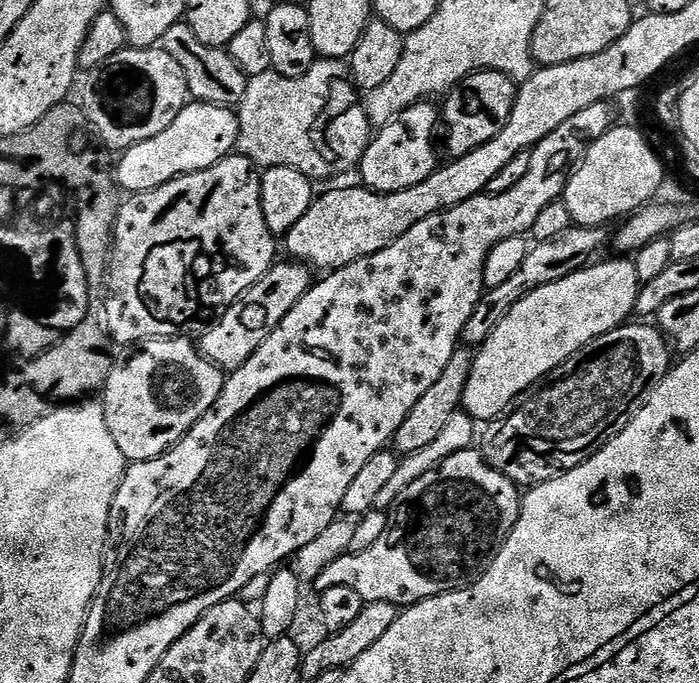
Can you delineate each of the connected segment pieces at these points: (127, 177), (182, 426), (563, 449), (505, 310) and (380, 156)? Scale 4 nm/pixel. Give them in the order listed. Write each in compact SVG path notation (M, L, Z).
M190 102L158 134L158 138L150 138L146 142L138 142L133 148L123 149L120 165L114 168L114 179L125 193L149 192L166 182L176 180L179 176L185 176L191 172L201 172L210 166L214 166L218 161L226 159L233 155L234 149L240 142L240 117L231 107L222 104L202 104L199 102Z
M155 336L152 340L145 340L139 345L138 350L136 350L140 352L134 353L125 364L117 363L115 367L113 367L112 373L109 374L108 381L104 383L102 389L102 403L104 405L104 413L106 414L106 426L110 430L110 434L114 434L114 442L118 442L118 450L122 450L125 461L153 460L161 456L163 452L169 452L203 416L215 408L218 398L224 389L224 381L226 379L225 369L219 368L217 364L207 360L199 347L197 347L193 341L191 344L190 341L191 339L182 336Z
M625 322L591 340L580 352L574 353L565 364L550 373L539 387L529 391L495 425L496 433L486 447L486 459L493 468L520 486L552 480L559 473L569 472L586 462L589 456L602 450L615 436L622 434L626 426L630 426L634 414L646 406L648 393L667 378L674 364L669 341L659 327L652 325L651 328L648 322L632 323Z
M573 226L566 234L560 234L558 238L554 238L550 242L533 243L519 270L507 282L502 282L502 286L487 289L484 297L478 302L478 306L474 306L474 314L470 314L470 322L466 322L464 327L463 343L468 346L484 344L486 338L490 338L490 334L494 334L494 330L498 330L502 318L506 318L506 314L510 314L510 310L514 310L514 306L518 306L518 302L522 302L522 298L526 298L542 286L553 284L570 274L587 268L601 255L599 252L603 250L604 243L607 240L609 243L610 232L608 231L607 227L582 228Z
M432 102L410 106L391 124L385 124L373 135L366 154L360 159L358 173L363 187L374 192L397 192L410 190L418 182L426 182L438 167L436 161L436 123L442 120L442 112Z

